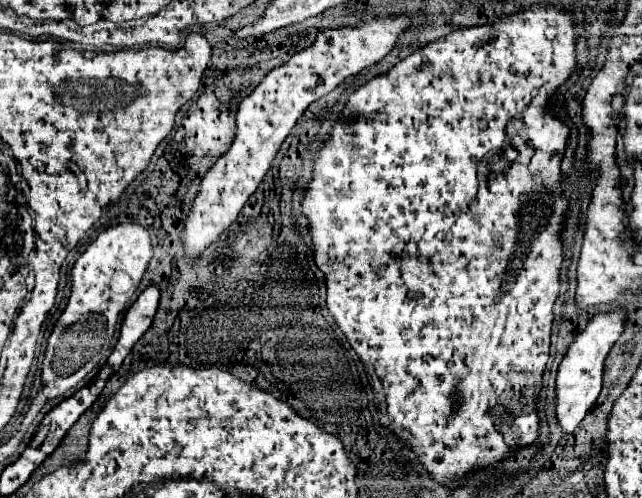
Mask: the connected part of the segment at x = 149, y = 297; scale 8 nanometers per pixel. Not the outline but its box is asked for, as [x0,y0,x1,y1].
[109,285,159,371]

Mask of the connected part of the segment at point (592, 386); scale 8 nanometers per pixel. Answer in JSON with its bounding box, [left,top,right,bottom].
[555,309,625,435]

